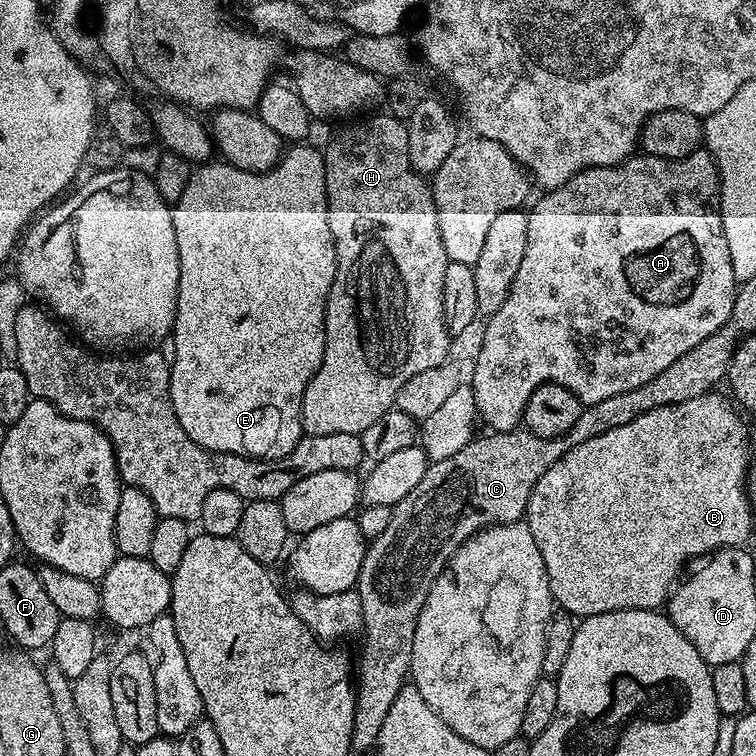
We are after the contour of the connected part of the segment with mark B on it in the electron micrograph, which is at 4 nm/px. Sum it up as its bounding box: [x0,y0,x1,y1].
[526,390,754,618]

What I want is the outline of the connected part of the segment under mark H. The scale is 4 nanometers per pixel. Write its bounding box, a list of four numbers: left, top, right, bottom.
[300,114,453,436]

